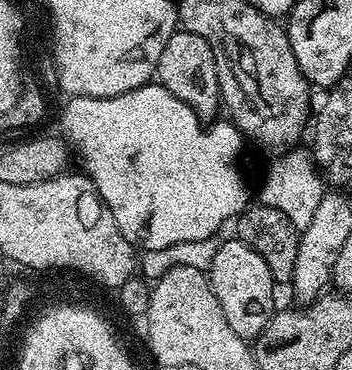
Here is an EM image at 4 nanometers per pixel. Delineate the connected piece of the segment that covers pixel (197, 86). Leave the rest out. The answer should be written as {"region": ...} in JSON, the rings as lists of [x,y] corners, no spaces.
{"region":[[[183,29],[173,31],[170,41],[166,41],[166,49],[162,49],[162,57],[158,57],[155,78],[161,87],[174,93],[178,101],[186,101],[186,105],[194,109],[201,121],[217,118],[216,110],[221,110],[222,107],[218,69],[210,45],[206,45],[206,41],[198,37],[198,33],[190,33]]]}

